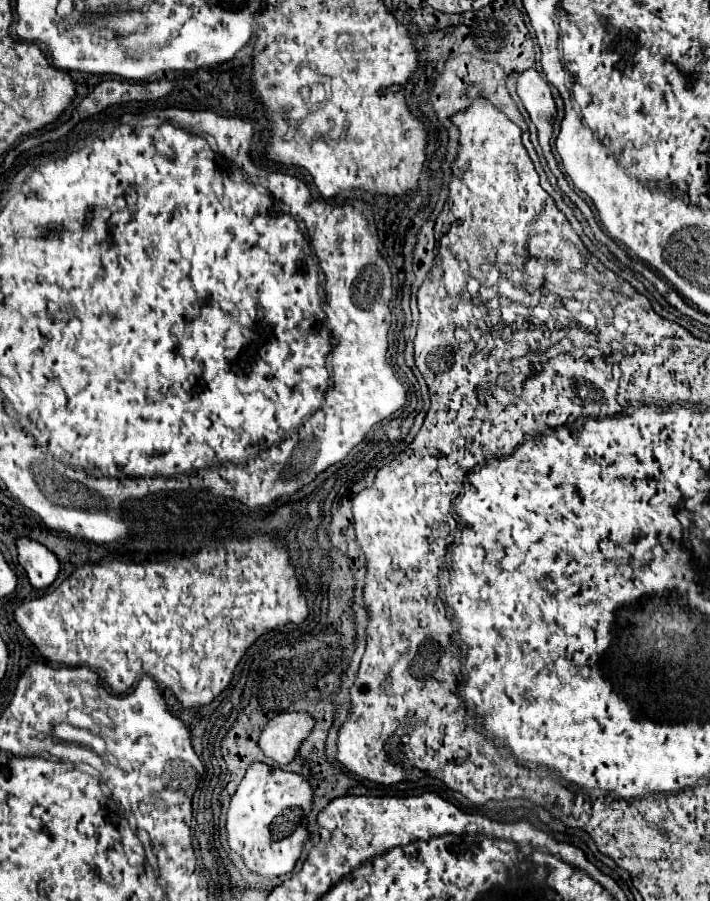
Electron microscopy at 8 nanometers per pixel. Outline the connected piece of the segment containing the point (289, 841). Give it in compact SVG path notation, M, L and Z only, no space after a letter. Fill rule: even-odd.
M252 763L228 807L228 845L242 857L244 865L260 877L292 873L302 853L302 843L308 839L306 819L302 819L308 817L308 813L310 785L306 779L278 767Z

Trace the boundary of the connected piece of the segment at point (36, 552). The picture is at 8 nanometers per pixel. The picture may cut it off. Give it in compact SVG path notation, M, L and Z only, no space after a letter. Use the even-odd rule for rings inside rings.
M18 539L18 563L24 567L30 585L36 591L44 591L48 589L56 577L58 577L58 559L52 551L48 551L44 545L40 545L38 541L32 539Z

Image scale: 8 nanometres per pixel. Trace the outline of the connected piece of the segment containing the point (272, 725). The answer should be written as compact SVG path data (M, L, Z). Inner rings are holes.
M280 713L264 727L258 745L274 765L282 767L294 759L302 739L306 739L312 727L314 719L308 713Z

